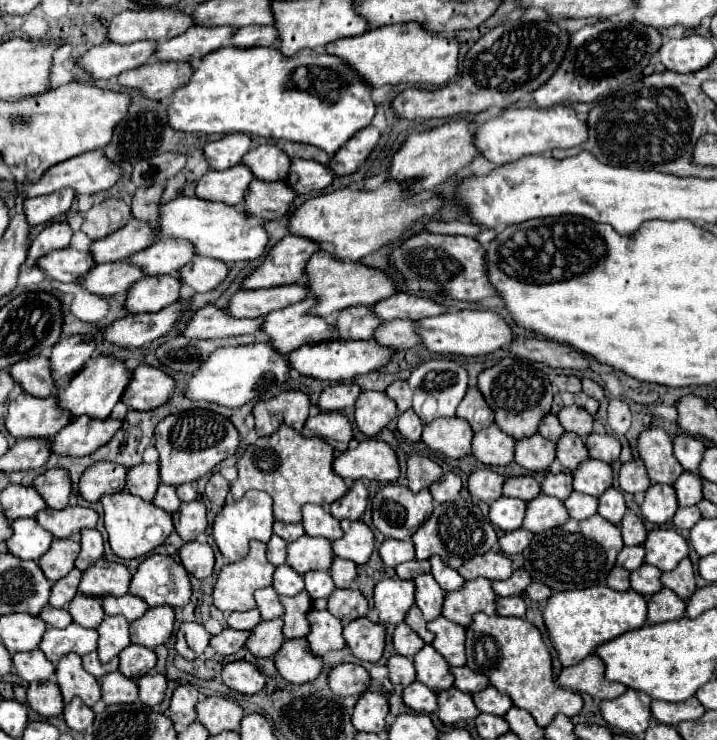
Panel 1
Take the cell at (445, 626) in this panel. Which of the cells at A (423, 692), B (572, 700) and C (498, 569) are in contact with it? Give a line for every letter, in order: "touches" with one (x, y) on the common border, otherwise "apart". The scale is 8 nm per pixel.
A: apart
B: touches (465, 645)
C: apart

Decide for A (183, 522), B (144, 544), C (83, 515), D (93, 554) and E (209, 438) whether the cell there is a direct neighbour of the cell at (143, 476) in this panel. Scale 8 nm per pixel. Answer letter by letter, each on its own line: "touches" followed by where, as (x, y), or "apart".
A: apart
B: touches (138, 496)
C: apart
D: apart
E: touches (158, 472)

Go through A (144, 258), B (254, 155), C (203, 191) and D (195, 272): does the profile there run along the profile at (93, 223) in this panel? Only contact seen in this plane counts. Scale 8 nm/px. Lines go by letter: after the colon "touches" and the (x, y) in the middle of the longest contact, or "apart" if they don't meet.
A: apart
B: apart
C: apart
D: apart

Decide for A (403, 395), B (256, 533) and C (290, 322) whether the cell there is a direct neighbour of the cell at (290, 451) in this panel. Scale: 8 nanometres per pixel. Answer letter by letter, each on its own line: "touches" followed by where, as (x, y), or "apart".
A: apart
B: touches (259, 490)
C: apart

